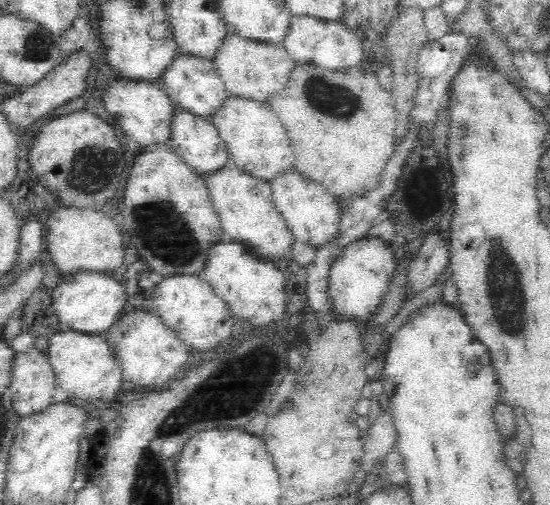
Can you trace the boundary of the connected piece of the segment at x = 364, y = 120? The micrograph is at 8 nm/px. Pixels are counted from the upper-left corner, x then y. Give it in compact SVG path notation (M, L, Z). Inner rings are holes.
M296 66L292 69L290 74L290 83L288 87L278 96L272 96L269 104L274 112L278 115L284 128L288 130L288 137L290 137L292 151L296 160L294 161L294 170L302 175L304 178L309 178L312 182L323 186L330 194L333 194L337 198L344 196L352 196L352 194L358 194L360 196L366 192L372 192L380 186L380 178L388 160L392 158L394 154L394 148L396 148L396 109L393 105L391 91L387 91L383 86L379 84L377 77L367 71L364 67L352 67L348 69L341 69L338 71L326 70L323 66Z

